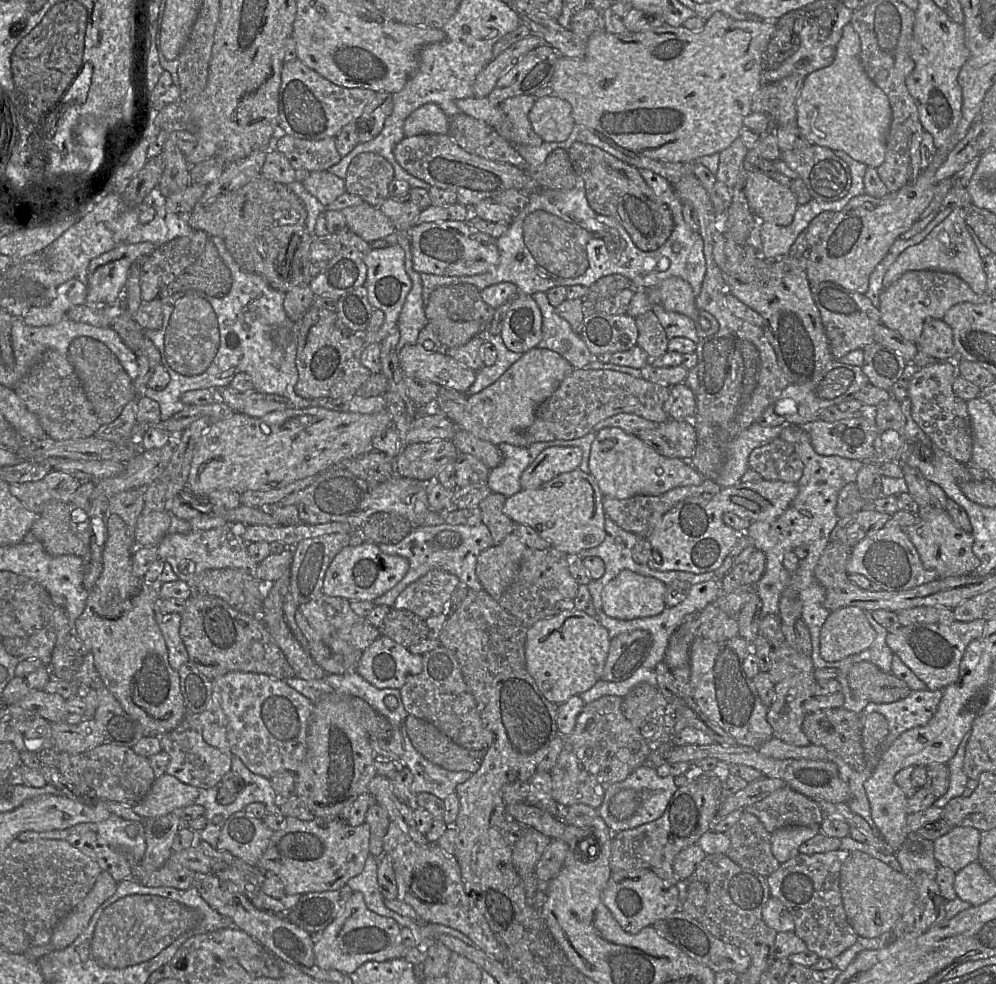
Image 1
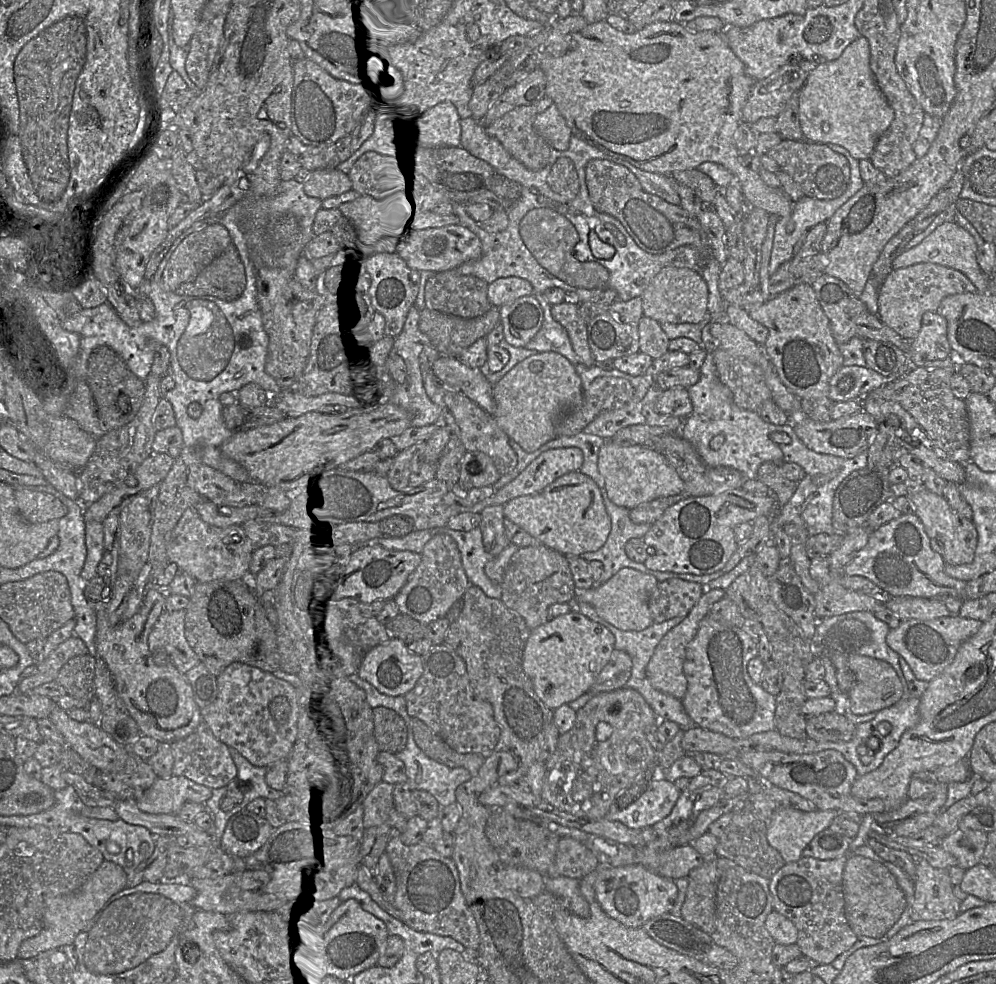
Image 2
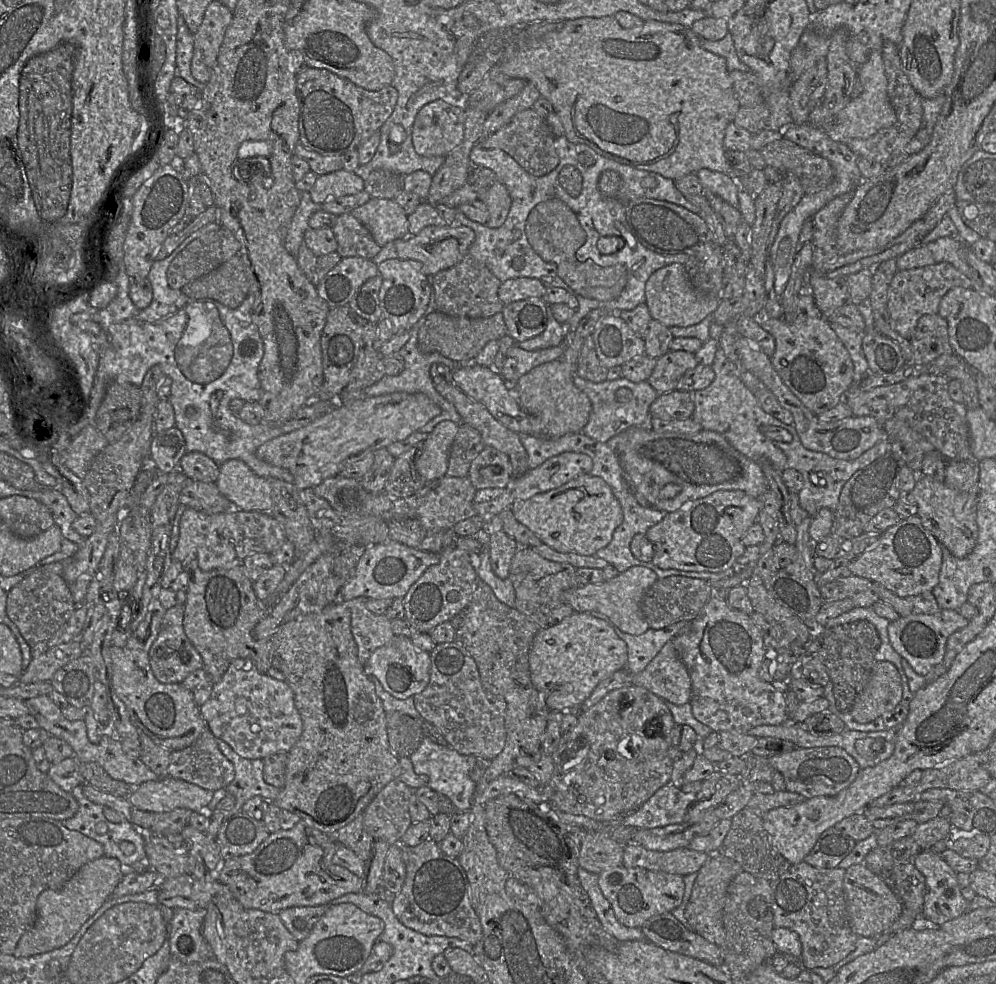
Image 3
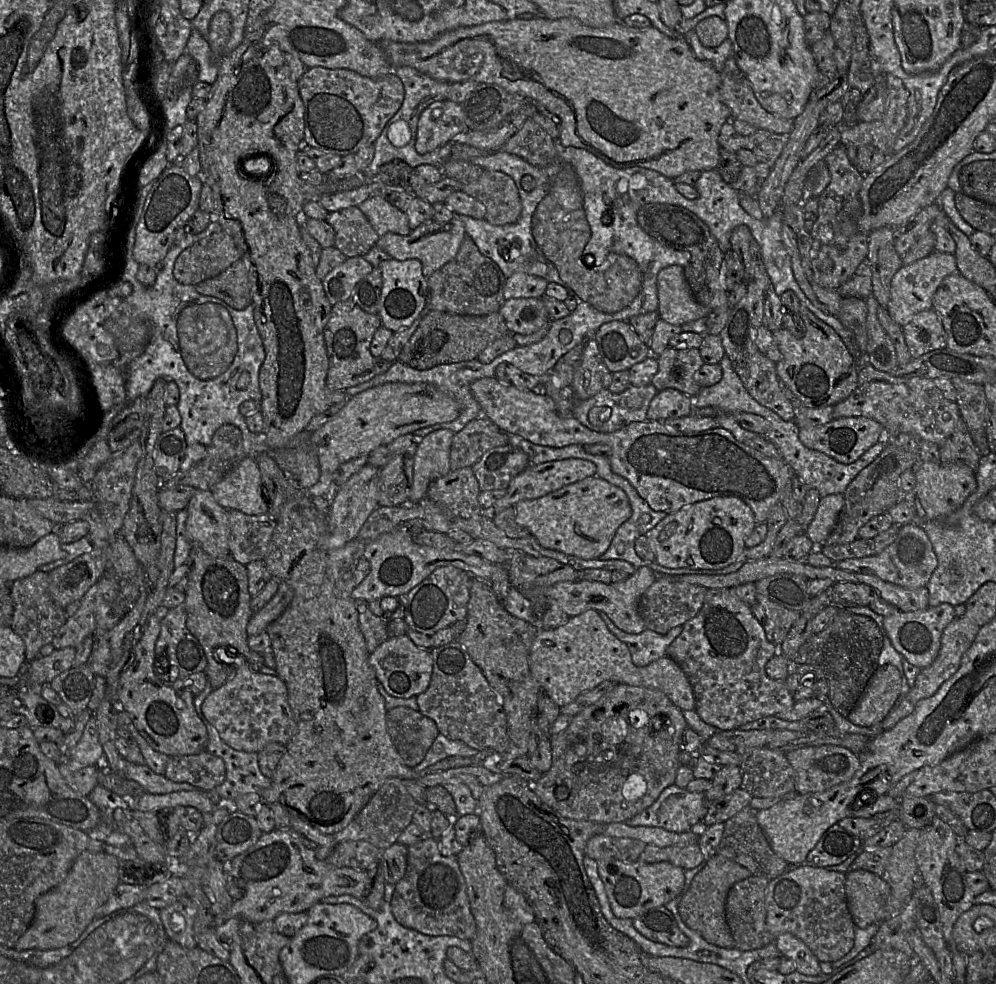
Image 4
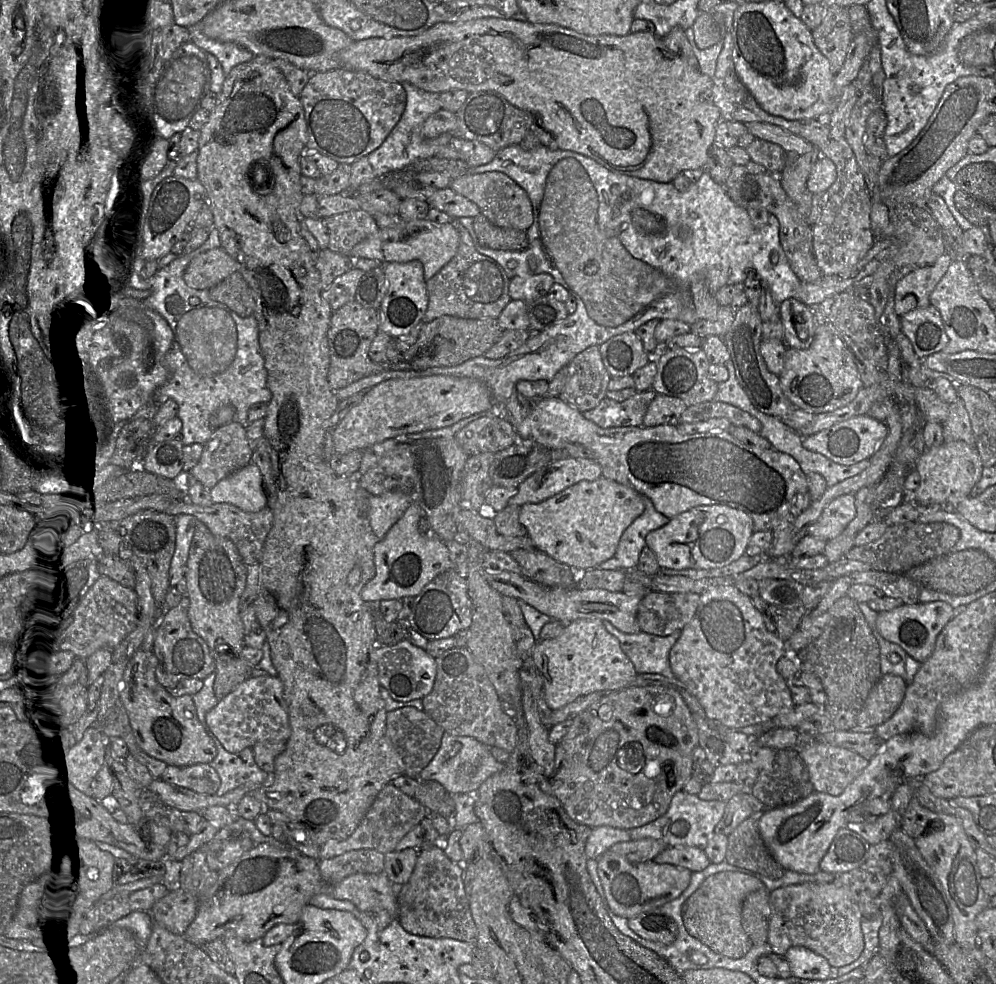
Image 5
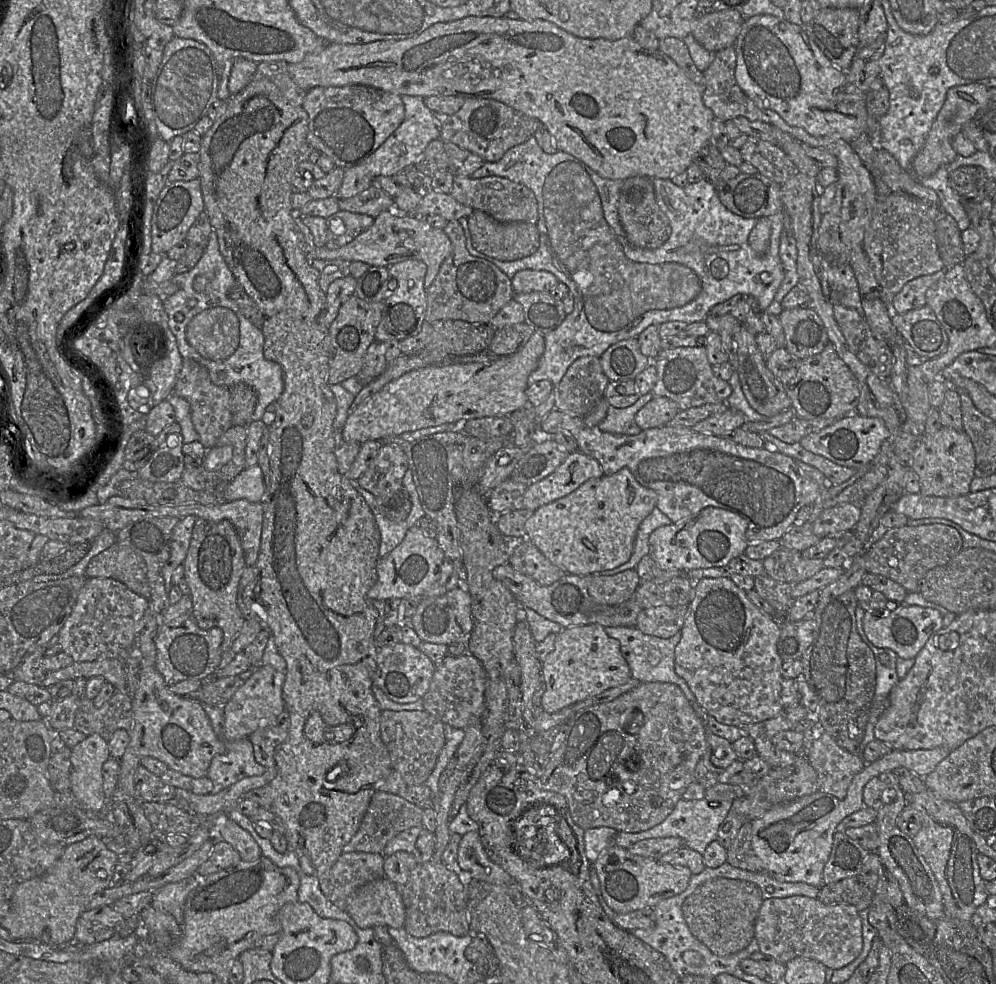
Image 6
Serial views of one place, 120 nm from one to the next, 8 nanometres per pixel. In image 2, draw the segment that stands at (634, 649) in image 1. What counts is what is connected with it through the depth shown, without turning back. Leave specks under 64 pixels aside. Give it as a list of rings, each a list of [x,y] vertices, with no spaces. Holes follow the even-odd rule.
[[[614,649],[609,662],[598,675],[588,692],[597,695],[624,688],[631,677],[632,659],[628,653]]]

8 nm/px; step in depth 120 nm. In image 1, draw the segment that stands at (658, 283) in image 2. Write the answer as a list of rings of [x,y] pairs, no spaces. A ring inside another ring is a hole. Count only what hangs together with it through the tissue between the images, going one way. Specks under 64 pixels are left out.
[[[669,277],[647,292],[652,305],[659,304],[667,311],[697,319],[699,309],[695,303],[696,296],[691,285],[684,279]]]

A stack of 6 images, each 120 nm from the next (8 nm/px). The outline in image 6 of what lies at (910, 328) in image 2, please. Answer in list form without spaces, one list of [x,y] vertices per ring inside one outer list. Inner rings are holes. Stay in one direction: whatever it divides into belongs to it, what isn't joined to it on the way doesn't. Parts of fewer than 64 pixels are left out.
[[[946,268],[929,275],[919,276],[908,283],[894,296],[892,308],[896,314],[918,309],[927,304],[926,292],[941,277]]]

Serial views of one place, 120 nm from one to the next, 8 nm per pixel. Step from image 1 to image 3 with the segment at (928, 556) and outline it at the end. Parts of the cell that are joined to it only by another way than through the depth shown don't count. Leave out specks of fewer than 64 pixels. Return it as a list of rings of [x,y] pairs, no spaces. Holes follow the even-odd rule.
[[[918,474],[914,488],[908,493],[901,492],[901,499],[917,507],[917,515],[923,527],[953,556],[964,558],[972,551],[978,536],[976,523],[977,496],[953,489],[945,482],[939,482],[929,476]]]

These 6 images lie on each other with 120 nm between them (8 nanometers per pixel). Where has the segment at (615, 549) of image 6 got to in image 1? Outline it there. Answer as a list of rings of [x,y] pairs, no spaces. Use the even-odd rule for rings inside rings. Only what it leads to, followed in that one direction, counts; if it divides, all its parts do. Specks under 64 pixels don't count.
[[[577,468],[559,474],[538,488],[521,489],[507,497],[503,513],[513,523],[532,527],[555,549],[566,554],[578,554],[600,545],[606,537],[603,499],[594,477]]]

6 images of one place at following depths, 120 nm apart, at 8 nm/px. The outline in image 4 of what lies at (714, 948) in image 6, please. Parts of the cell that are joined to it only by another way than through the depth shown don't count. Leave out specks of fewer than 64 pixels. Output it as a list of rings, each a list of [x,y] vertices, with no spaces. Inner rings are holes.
[[[718,853],[707,858],[705,865],[694,876],[688,891],[678,905],[684,923],[710,944],[721,948],[735,948],[734,939],[726,922],[725,901],[731,887],[751,875],[747,868]]]

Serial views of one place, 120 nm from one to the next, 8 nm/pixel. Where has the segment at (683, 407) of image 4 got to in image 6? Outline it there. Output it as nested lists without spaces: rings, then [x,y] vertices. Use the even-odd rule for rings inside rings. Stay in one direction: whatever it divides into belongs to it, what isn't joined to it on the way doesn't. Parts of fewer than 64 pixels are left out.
[[[654,396],[636,413],[635,421],[642,430],[660,427],[667,425],[679,411],[671,399]]]

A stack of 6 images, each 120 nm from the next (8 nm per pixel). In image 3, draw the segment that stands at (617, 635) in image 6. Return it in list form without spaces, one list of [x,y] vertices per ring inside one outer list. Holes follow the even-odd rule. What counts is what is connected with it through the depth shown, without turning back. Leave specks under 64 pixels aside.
[[[591,611],[589,613],[609,623],[616,634],[626,643],[628,655],[626,669],[632,675],[643,671],[662,647],[679,634],[689,623],[688,621],[681,621],[663,629],[655,630],[649,628],[641,635],[631,635],[621,631],[606,615],[598,611]]]

